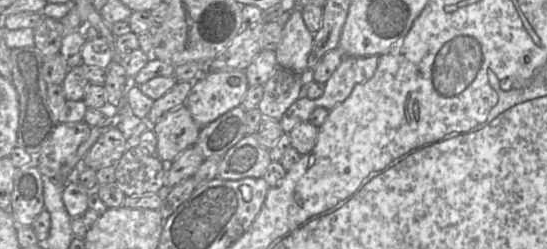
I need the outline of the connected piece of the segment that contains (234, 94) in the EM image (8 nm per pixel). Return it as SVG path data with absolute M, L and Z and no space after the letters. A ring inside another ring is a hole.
M244 71L205 73L193 83L184 105L194 121L204 127L240 106L248 88Z

